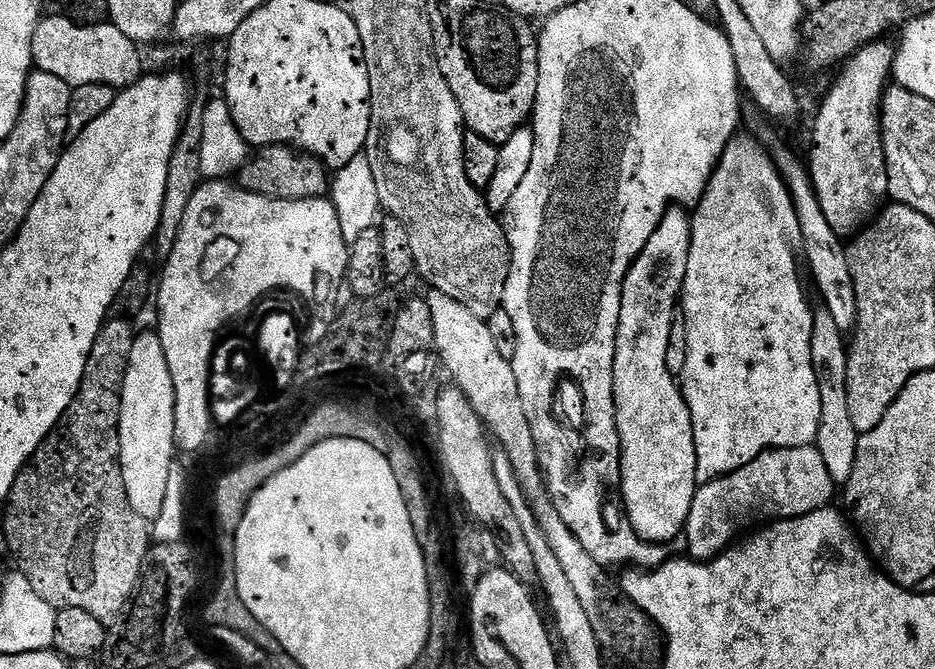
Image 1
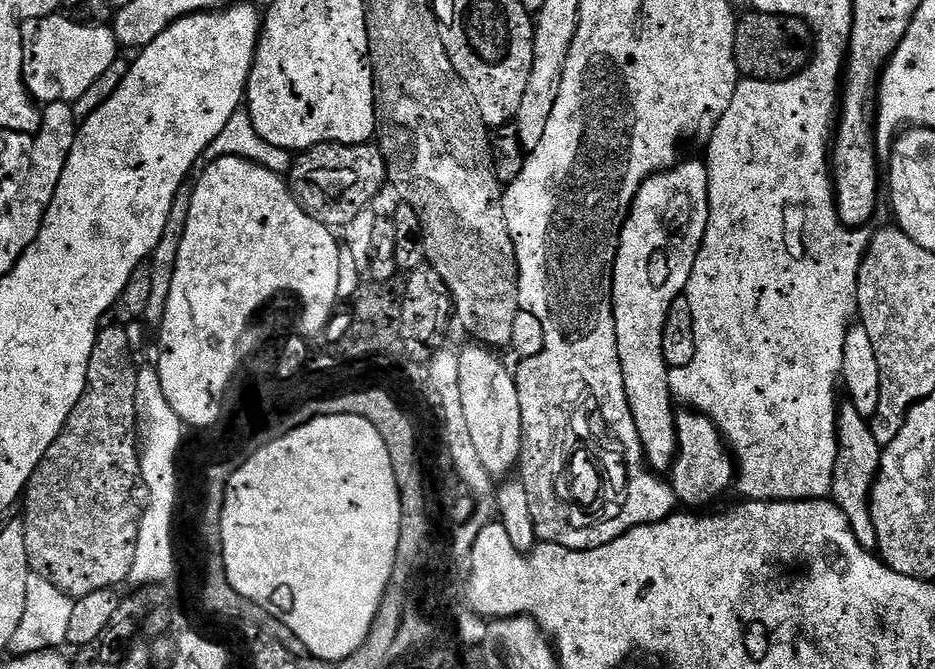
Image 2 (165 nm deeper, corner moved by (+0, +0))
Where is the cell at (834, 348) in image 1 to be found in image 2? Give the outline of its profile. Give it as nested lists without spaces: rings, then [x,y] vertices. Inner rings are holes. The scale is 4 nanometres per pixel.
[[[850,402],[839,405],[836,417],[836,465],[832,479],[831,499],[846,514],[852,532],[861,547],[872,550],[876,548],[876,531],[872,522],[870,497],[876,474],[880,471],[880,453],[882,445],[872,433],[869,421]]]

